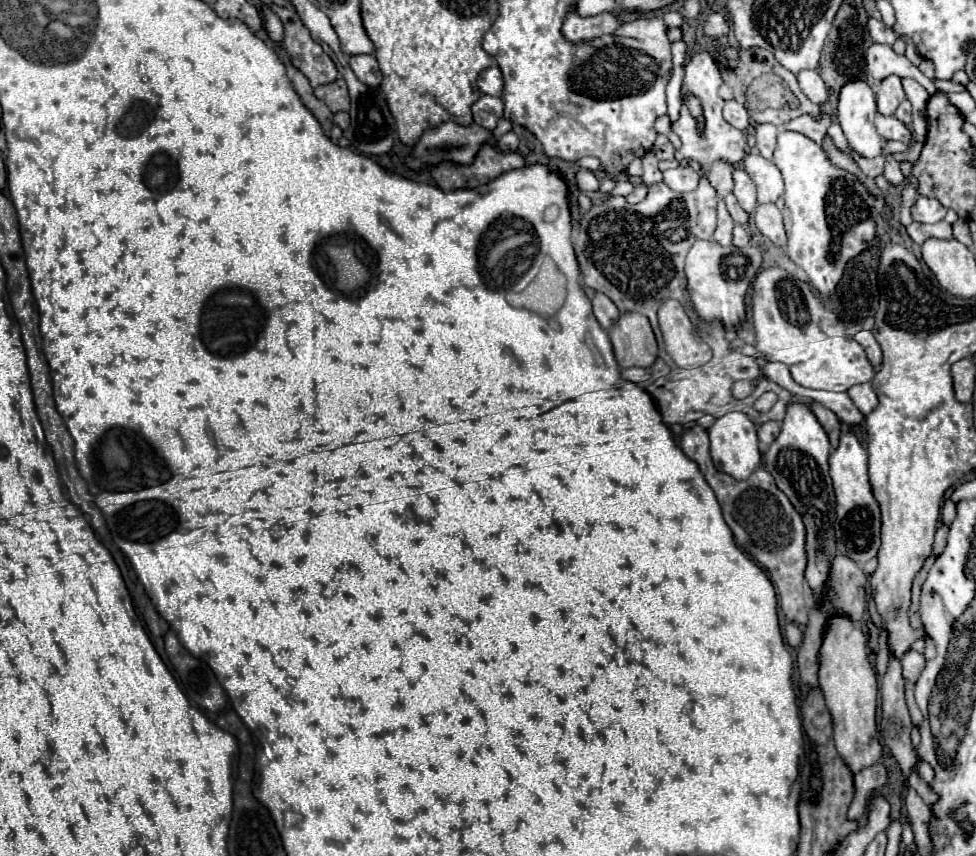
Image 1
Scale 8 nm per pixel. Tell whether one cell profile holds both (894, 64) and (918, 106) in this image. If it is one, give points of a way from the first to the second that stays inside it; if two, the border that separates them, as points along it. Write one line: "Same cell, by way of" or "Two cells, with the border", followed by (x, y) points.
Two cells, with the border (902, 79), (912, 78), (916, 80), (921, 86), (925, 87), (925, 90), (930, 95)

